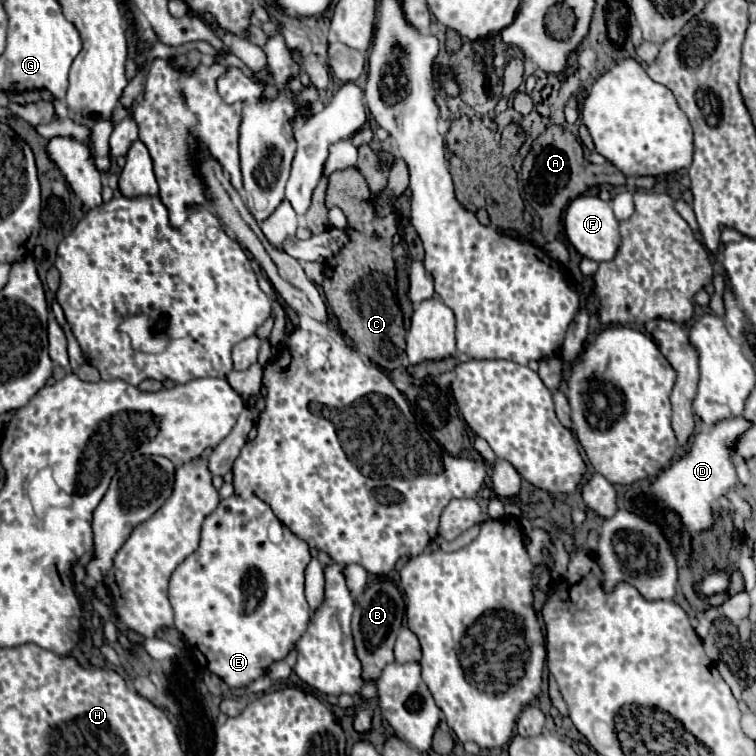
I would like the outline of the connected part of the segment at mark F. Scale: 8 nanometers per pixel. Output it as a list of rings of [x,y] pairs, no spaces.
[[[579,196],[575,198],[567,210],[565,210],[565,234],[569,242],[575,246],[575,250],[595,262],[609,262],[615,258],[615,252],[621,244],[619,234],[619,222],[607,202],[603,202],[599,196]]]

